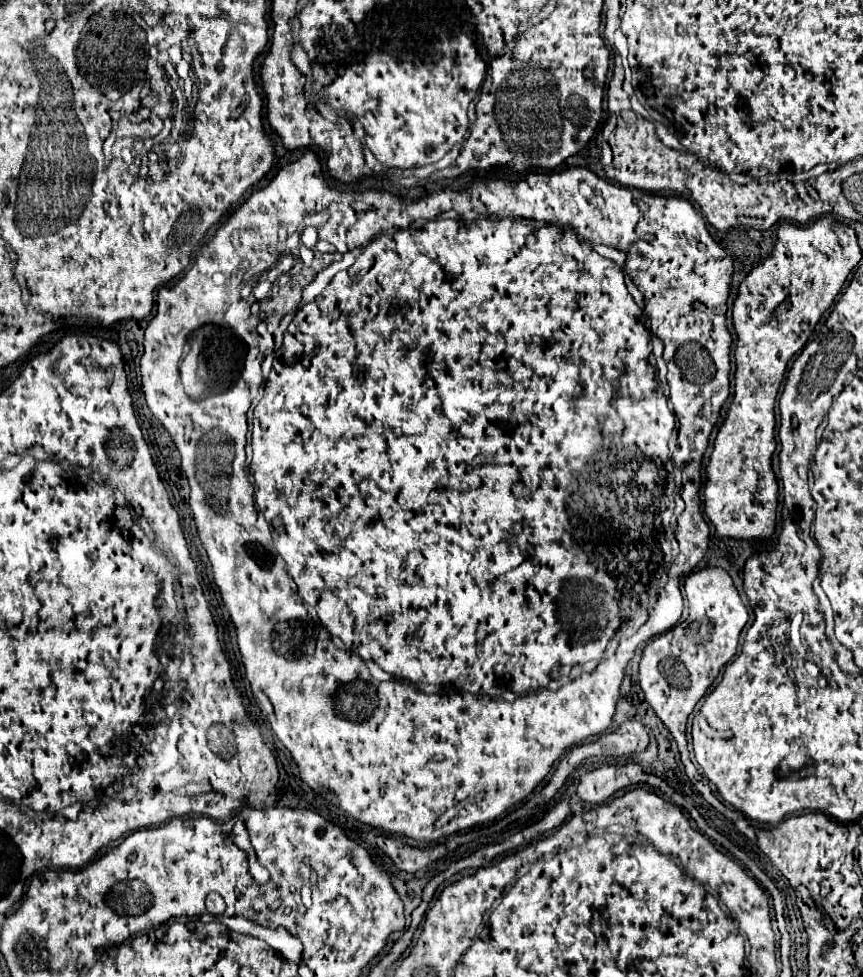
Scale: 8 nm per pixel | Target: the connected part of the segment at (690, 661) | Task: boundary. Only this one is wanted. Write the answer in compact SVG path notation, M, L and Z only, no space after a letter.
M705 567L693 571L685 579L685 595L689 601L687 619L675 625L671 631L653 639L645 649L639 665L639 685L645 693L647 703L653 707L657 717L667 725L677 741L681 761L687 777L693 781L697 791L717 811L725 811L725 805L711 793L705 777L701 777L689 759L685 741L685 723L697 701L705 695L707 687L715 681L721 667L725 667L737 653L739 635L749 621L749 613L741 603L741 597L733 585L733 579L721 567Z

